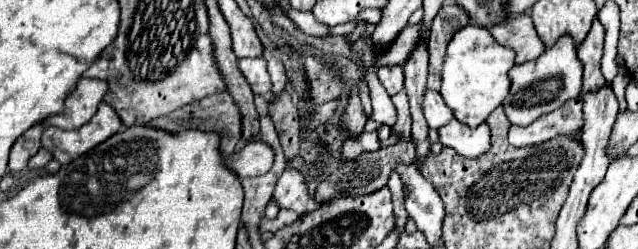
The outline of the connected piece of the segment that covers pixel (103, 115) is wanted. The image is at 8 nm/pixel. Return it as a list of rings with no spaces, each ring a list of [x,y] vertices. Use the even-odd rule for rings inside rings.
[[[100,103],[96,115],[80,129],[74,131],[62,131],[56,127],[50,127],[42,135],[42,147],[48,149],[56,161],[70,163],[72,159],[84,155],[86,151],[94,149],[96,145],[110,139],[114,133],[118,133],[122,127],[122,121],[118,119],[116,111]]]

